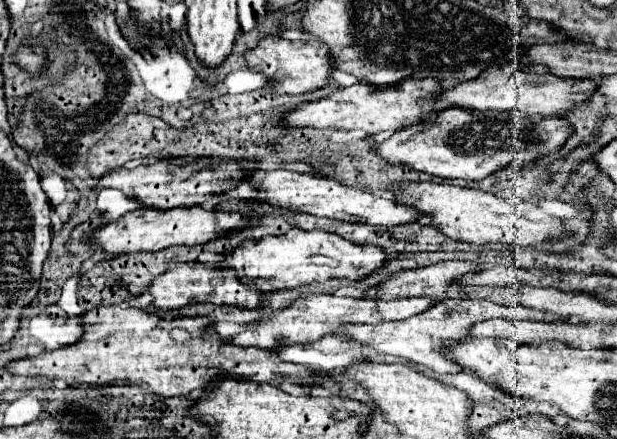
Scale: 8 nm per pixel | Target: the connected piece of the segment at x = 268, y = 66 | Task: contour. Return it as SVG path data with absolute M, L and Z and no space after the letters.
M279 37L279 51L245 51L247 67L269 77L267 89L273 95L299 95L319 89L327 83L327 73L331 69L327 47L319 39L311 41L287 41Z

